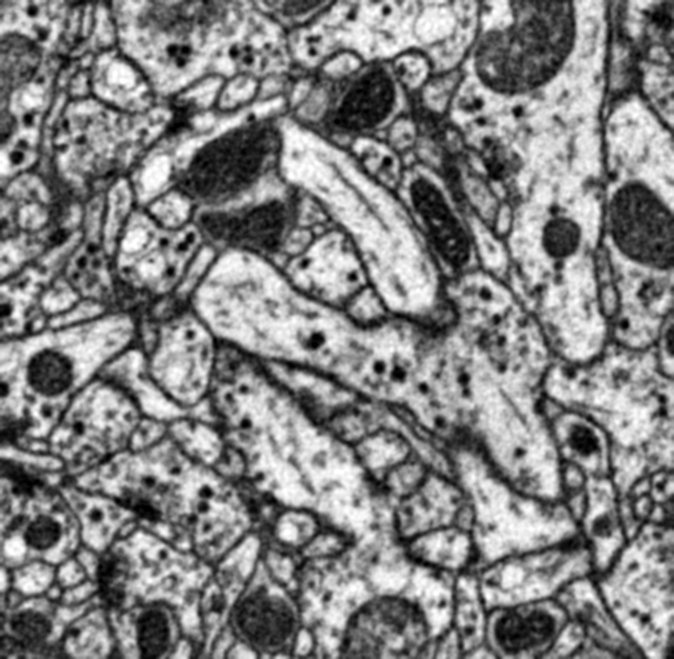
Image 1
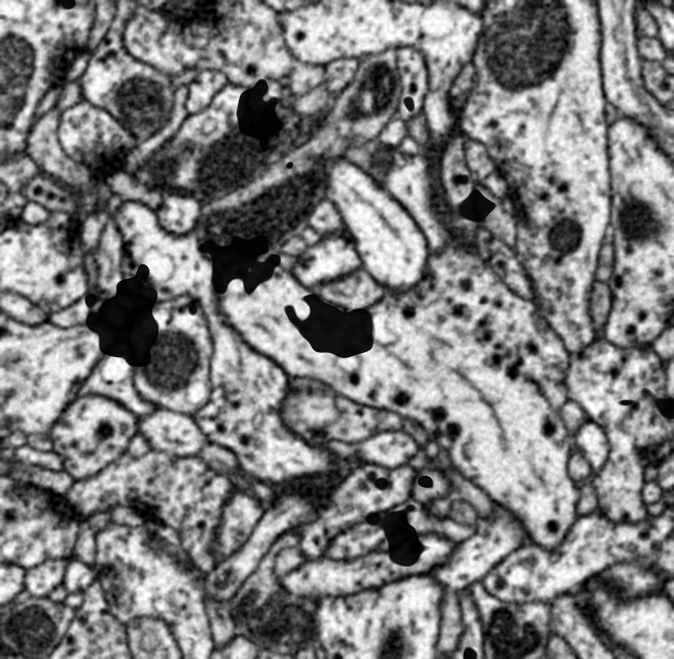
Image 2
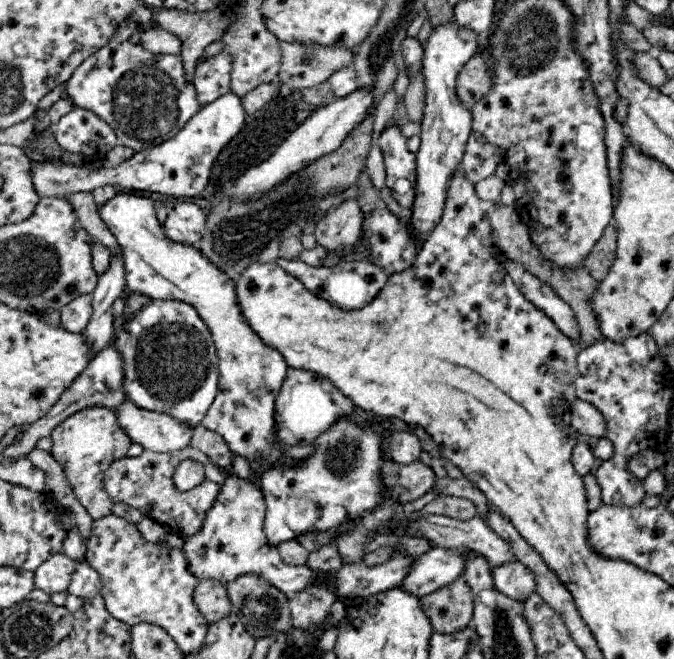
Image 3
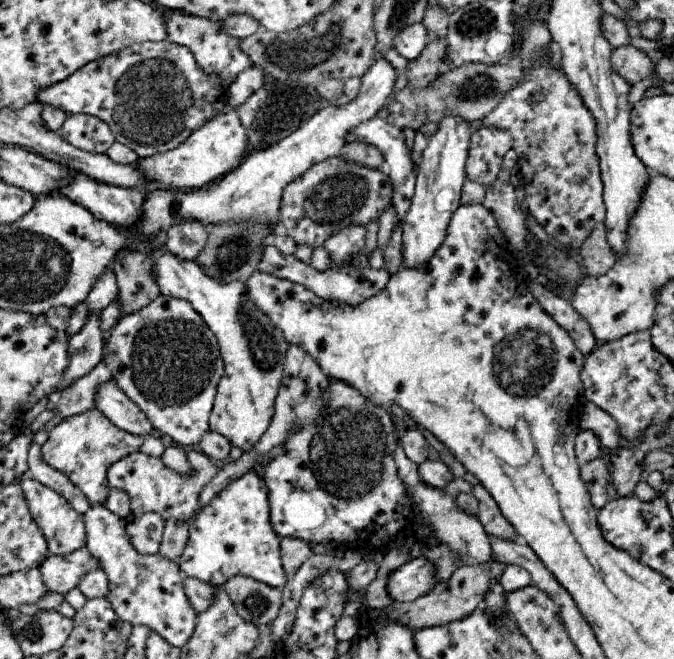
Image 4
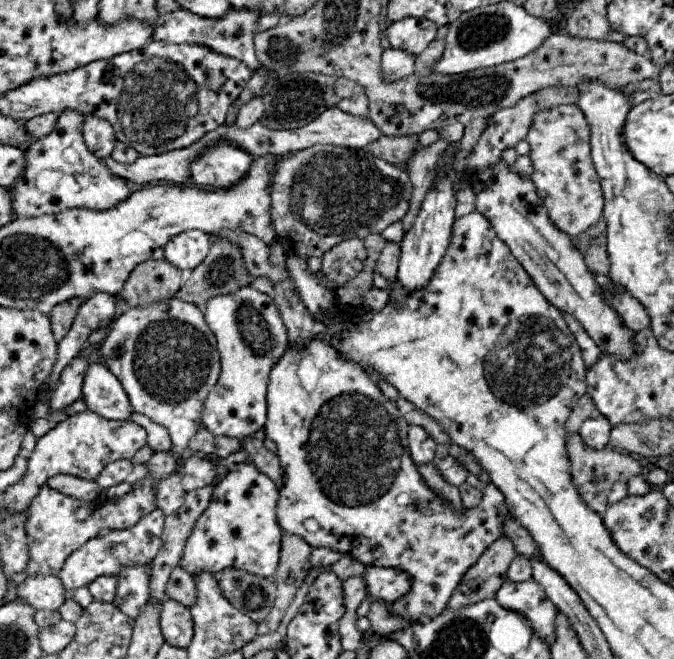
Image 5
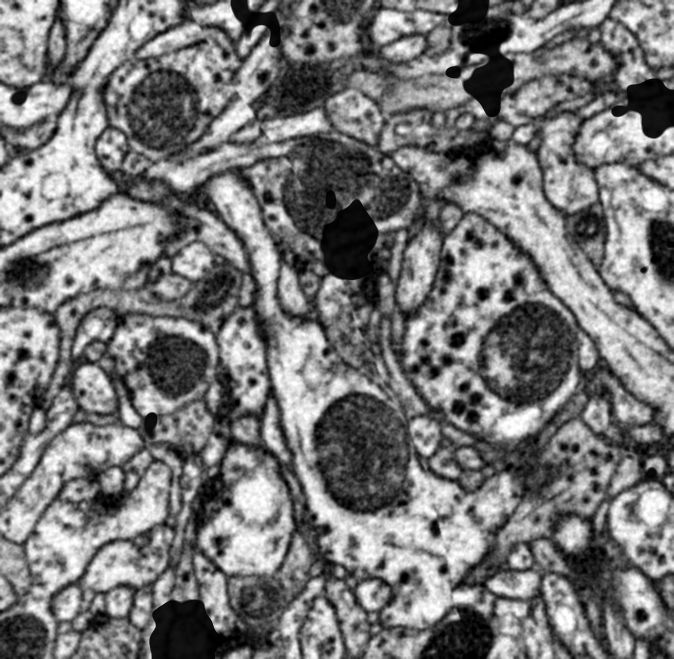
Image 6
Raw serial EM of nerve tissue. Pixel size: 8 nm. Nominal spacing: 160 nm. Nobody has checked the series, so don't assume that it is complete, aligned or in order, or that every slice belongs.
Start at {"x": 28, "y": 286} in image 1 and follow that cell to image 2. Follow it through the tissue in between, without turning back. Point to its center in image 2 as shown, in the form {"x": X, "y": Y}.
{"x": 13, "y": 304}

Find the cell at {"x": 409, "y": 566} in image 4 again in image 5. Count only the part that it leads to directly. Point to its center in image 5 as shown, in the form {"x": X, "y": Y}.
{"x": 385, "y": 584}

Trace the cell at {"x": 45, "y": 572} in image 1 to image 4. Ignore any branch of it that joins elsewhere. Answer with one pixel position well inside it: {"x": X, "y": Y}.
{"x": 64, "y": 573}

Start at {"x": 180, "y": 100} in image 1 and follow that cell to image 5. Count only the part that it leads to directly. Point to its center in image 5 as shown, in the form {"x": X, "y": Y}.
{"x": 231, "y": 36}

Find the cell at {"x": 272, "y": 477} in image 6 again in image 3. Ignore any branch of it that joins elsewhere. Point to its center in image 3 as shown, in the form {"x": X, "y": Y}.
{"x": 231, "y": 543}

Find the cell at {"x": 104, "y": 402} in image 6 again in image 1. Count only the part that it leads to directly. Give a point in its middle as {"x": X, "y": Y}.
{"x": 201, "y": 443}

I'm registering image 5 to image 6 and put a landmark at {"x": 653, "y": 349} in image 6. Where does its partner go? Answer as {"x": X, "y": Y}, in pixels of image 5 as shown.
{"x": 656, "y": 356}

